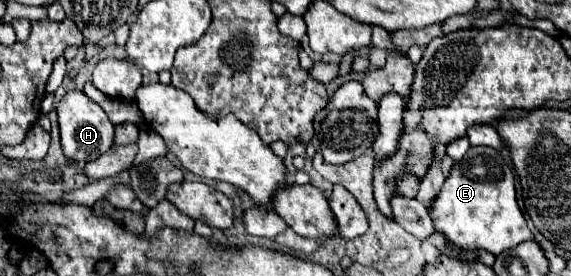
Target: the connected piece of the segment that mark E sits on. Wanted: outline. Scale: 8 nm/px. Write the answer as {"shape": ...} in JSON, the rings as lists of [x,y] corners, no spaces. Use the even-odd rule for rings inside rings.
{"shape":[[[471,147],[467,155],[453,165],[439,197],[433,201],[431,219],[435,229],[459,249],[483,249],[493,255],[533,239],[517,205],[515,177],[515,167],[505,151],[501,153],[493,147]]]}

